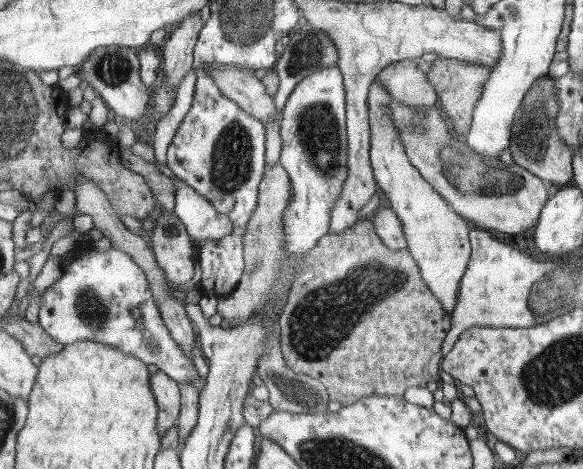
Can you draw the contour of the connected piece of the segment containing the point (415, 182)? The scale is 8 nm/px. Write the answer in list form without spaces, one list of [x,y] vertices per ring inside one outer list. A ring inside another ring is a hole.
[[[377,78],[368,97],[372,132],[371,164],[380,189],[404,225],[408,248],[415,262],[421,267],[422,278],[426,280],[430,290],[438,296],[446,312],[450,312],[452,316],[458,302],[462,278],[472,258],[473,243],[470,240],[472,229],[468,226],[468,220],[453,209],[410,161],[400,129],[398,125],[394,125],[390,113],[390,104],[395,101],[386,85]]]

